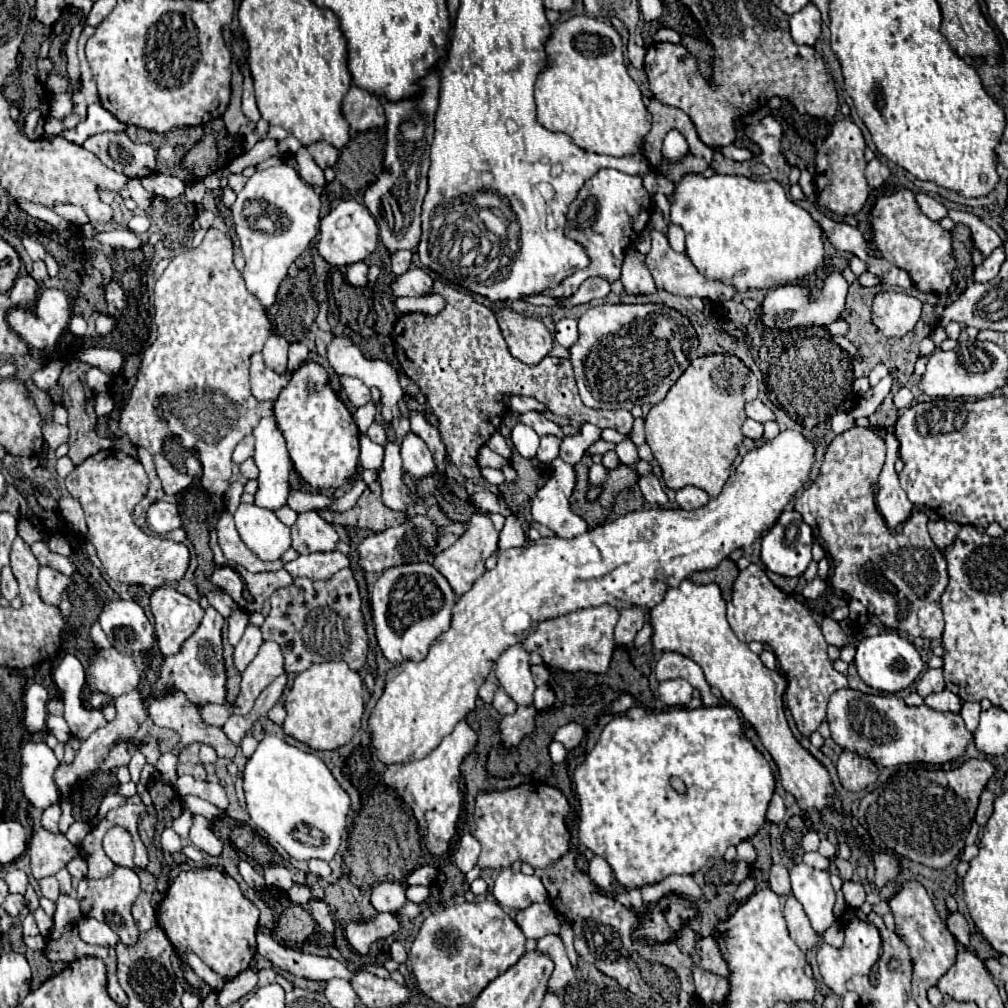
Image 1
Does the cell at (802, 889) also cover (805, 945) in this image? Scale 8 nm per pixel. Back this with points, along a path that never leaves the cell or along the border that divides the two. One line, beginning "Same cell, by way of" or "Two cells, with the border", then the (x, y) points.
Two cells, with the border (792, 893), (804, 907), (804, 912), (806, 912), (806, 916), (810, 919), (812, 928), (821, 935)

